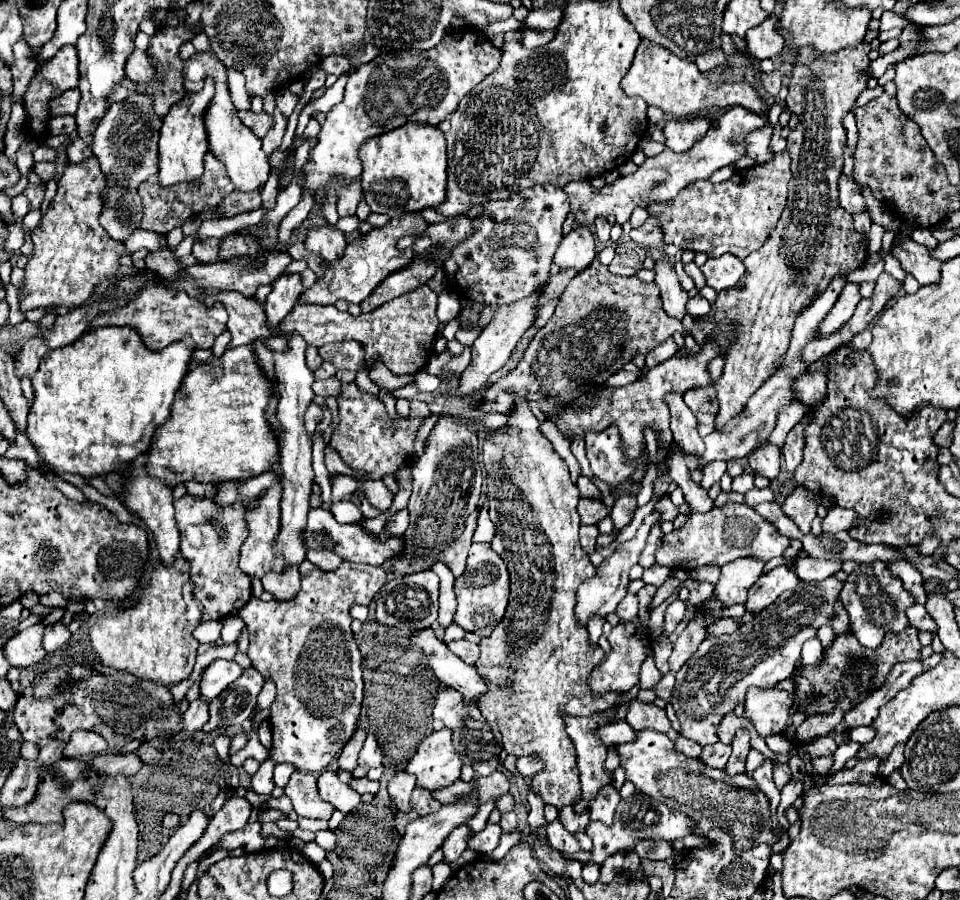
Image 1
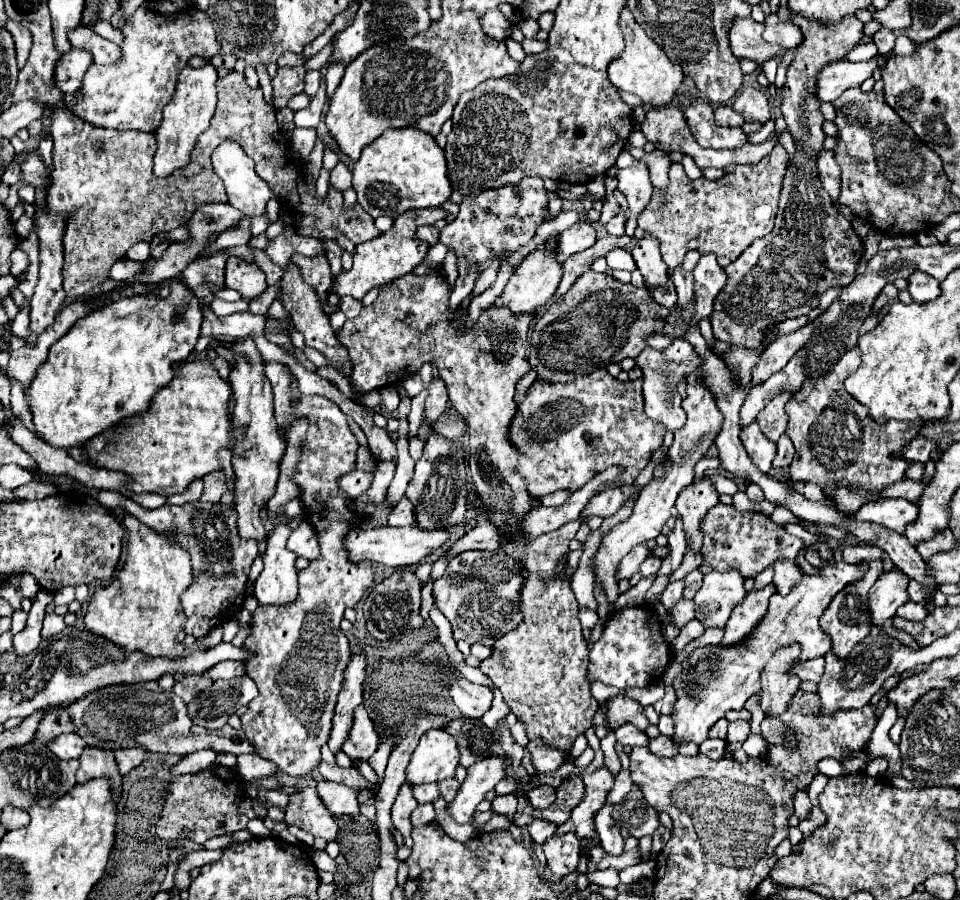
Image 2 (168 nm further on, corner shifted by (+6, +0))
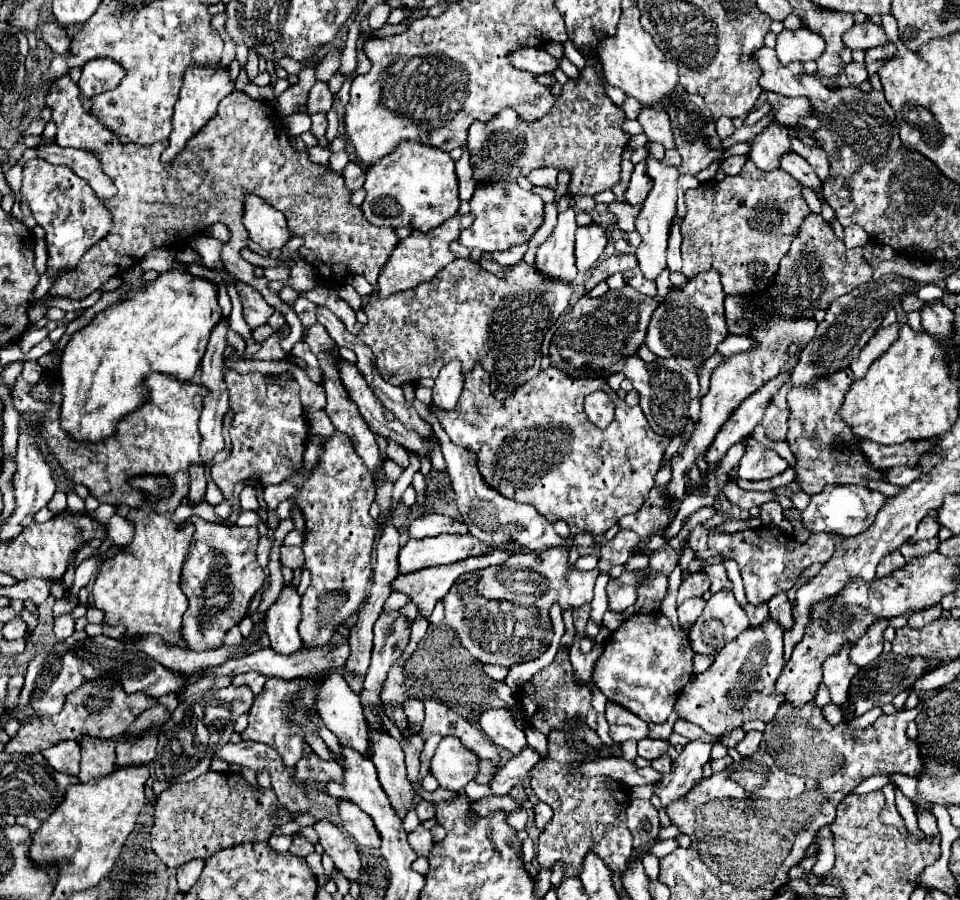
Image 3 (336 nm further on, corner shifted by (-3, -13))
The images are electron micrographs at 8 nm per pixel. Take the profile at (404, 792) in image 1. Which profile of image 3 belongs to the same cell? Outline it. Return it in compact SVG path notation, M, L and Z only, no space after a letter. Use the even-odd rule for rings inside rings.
M418 825L416 831L408 833L408 843L410 843L410 847L412 847L418 855L428 855L434 841L432 841L430 831L428 831L424 825Z

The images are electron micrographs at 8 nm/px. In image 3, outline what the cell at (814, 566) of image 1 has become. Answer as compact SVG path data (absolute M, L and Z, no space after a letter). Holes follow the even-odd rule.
M776 593L776 597L768 601L768 607L770 607L770 617L774 617L784 629L792 627L794 619L792 619L792 607L790 607L788 593Z

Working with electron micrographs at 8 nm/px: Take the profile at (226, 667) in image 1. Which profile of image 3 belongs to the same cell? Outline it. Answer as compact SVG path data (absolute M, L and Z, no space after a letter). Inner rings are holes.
M254 671L244 673L244 675L236 675L236 677L232 679L232 685L244 685L244 687L248 687L254 695L258 695L258 693L262 691L264 683L266 683L266 677L260 675L260 673L254 673Z

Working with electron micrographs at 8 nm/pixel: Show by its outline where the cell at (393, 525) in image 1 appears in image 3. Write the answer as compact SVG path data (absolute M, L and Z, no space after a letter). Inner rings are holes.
M422 513L410 521L408 533L412 539L424 539L424 537L436 537L442 533L468 533L468 527L446 515Z

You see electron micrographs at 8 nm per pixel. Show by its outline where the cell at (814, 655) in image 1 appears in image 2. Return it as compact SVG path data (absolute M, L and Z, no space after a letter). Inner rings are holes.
M823 658L805 660L805 662L799 662L799 664L795 666L795 674L799 674L801 680L819 682L819 680L821 680L821 674L823 674L823 666L825 666L825 660L823 660Z

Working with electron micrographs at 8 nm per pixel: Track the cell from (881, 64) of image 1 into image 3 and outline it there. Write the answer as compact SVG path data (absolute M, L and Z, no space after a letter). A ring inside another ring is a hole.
M768 93L768 103L772 105L772 109L776 109L774 119L784 125L784 127L794 127L796 123L800 123L804 117L812 115L812 109L808 109L808 99L804 97L780 97L776 93Z

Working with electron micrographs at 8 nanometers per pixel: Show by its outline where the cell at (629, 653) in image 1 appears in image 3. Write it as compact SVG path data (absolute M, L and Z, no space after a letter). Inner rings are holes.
M636 613L610 635L602 657L596 661L594 681L610 701L630 709L646 723L664 723L678 693L692 677L692 657L688 629L676 631L662 613Z

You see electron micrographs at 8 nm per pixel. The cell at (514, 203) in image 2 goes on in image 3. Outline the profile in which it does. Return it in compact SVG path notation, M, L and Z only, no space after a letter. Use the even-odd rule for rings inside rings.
M490 183L476 187L474 197L470 199L470 213L474 223L460 233L458 243L468 249L496 253L530 241L544 221L544 201L540 195L520 189L516 183Z

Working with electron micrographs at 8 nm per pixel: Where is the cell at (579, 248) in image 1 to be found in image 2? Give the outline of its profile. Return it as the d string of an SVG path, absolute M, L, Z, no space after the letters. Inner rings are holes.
M587 220L575 222L571 228L567 228L565 232L561 232L561 236L559 236L559 248L561 250L557 254L557 260L563 264L575 252L583 252L589 246L593 246L595 240L597 240L595 228Z

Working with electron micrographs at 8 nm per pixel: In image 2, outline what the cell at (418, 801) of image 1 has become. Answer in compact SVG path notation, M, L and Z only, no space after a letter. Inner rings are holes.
M419 804L411 816L413 826L421 826L421 824L431 824L435 820L435 810L431 804Z

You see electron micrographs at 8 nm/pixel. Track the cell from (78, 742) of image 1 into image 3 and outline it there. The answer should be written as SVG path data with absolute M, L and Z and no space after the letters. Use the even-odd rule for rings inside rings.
M62 741L56 743L54 747L46 749L42 753L48 763L68 775L78 775L80 773L80 743L78 741Z

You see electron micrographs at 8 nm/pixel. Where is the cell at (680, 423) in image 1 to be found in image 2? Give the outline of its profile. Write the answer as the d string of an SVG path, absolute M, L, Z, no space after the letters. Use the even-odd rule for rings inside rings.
M685 338L675 340L671 346L667 346L665 350L657 352L649 346L643 348L643 352L635 358L635 364L641 368L643 372L643 402L645 402L645 414L667 426L667 430L679 430L685 424L685 412L681 408L681 396L677 392L677 382L683 376L689 376L693 370L699 368L699 364L703 364L703 360L699 358L699 354L693 350L693 344L687 342Z

